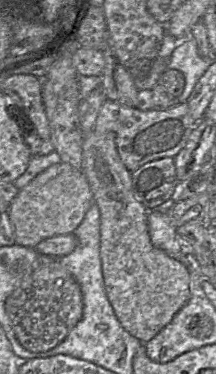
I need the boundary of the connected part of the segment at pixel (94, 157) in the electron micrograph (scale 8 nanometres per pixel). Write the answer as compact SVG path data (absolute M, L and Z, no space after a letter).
M115 133L84 135L82 172L100 210L100 259L107 298L123 328L143 344L155 337L190 298L187 266L151 241L148 209L134 193L131 173L122 162Z

